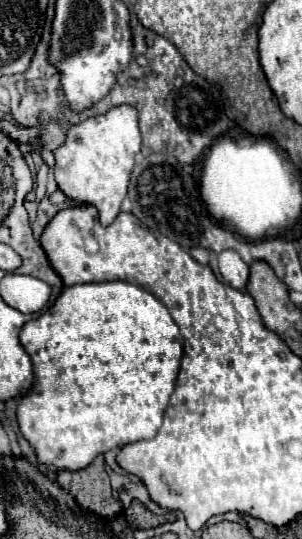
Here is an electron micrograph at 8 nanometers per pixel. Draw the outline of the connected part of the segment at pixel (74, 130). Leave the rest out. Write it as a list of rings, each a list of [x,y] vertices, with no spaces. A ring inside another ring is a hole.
[[[129,104],[115,106],[105,114],[91,116],[75,126],[69,128],[65,142],[55,150],[55,180],[59,190],[81,204],[95,206],[99,212],[99,222],[109,226],[117,214],[121,212],[121,202],[127,196],[127,186],[129,186],[129,174],[135,166],[135,154],[141,150],[141,132],[139,132],[139,122],[137,122],[137,110]]]

